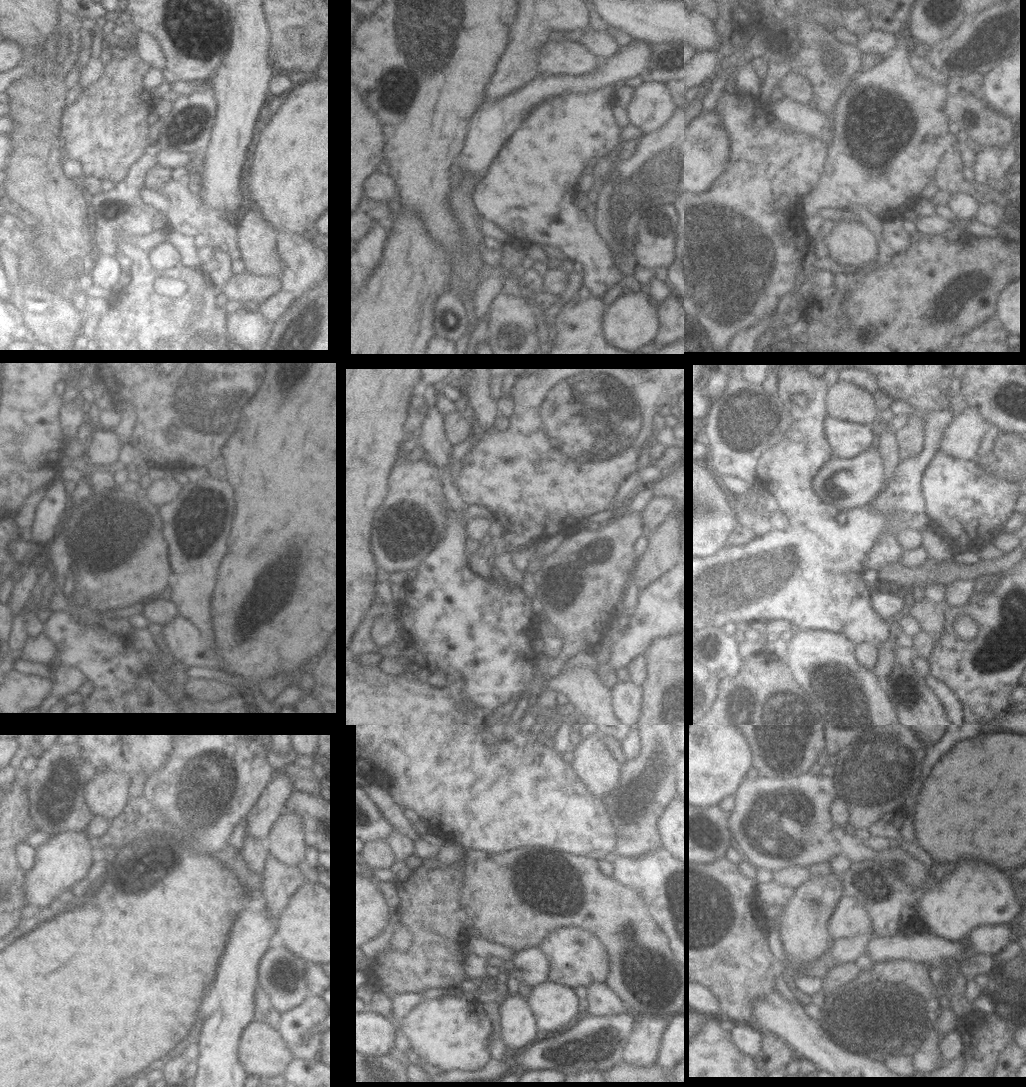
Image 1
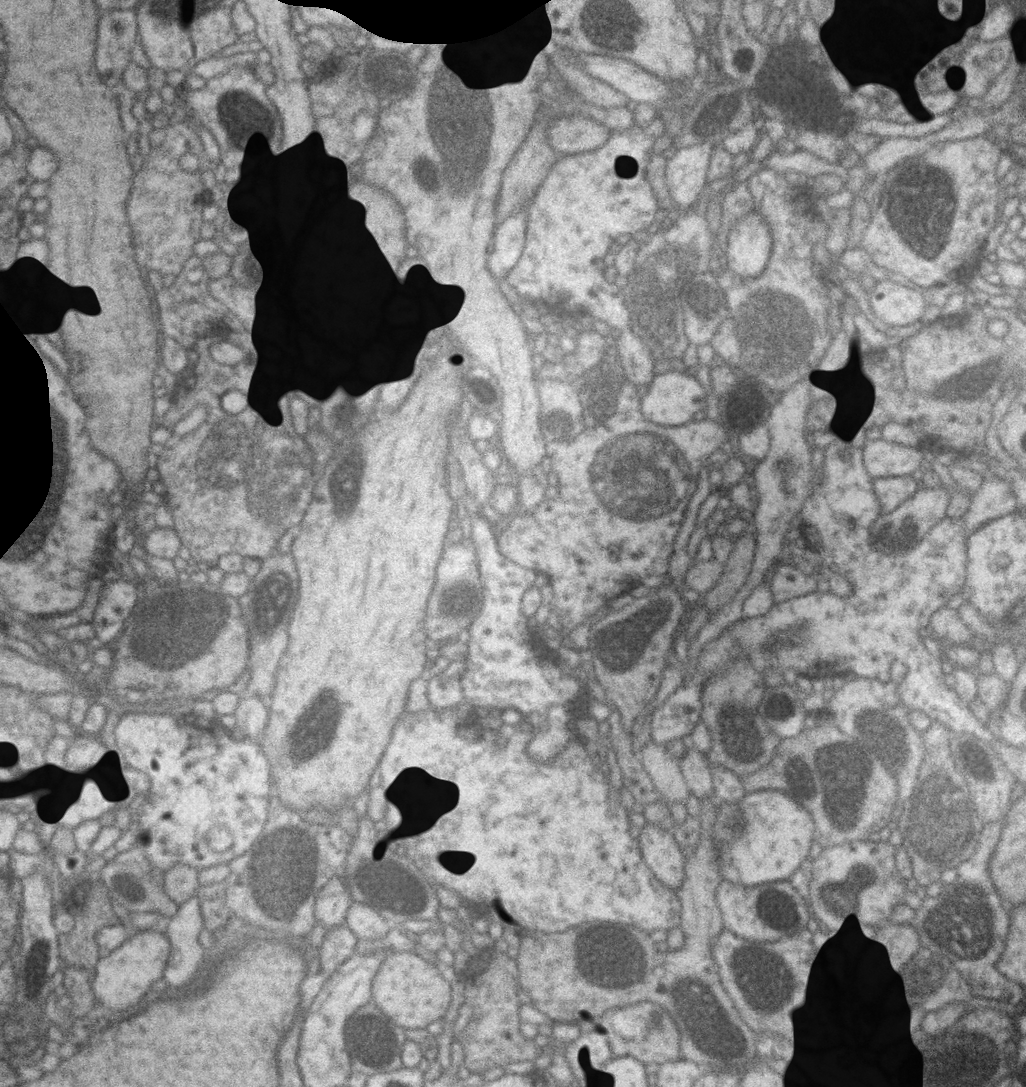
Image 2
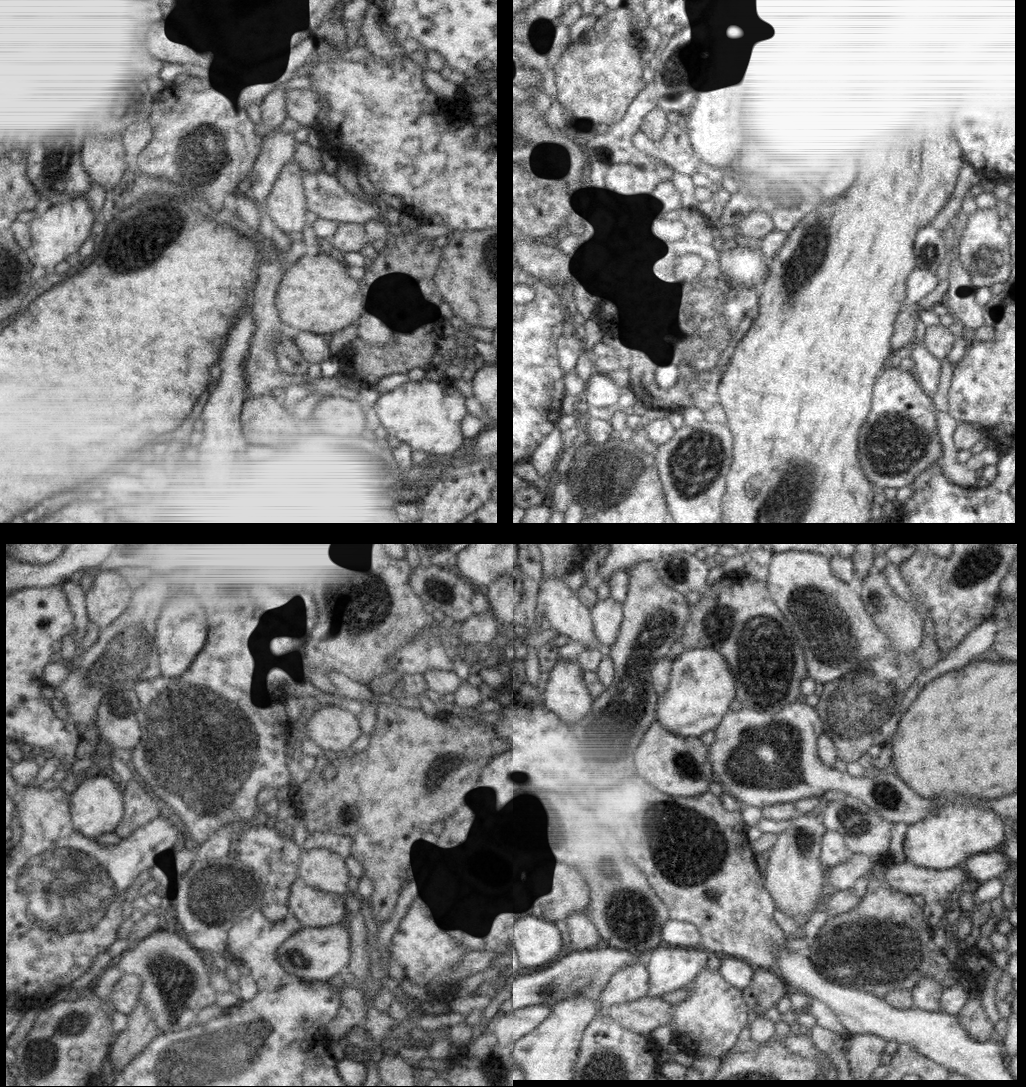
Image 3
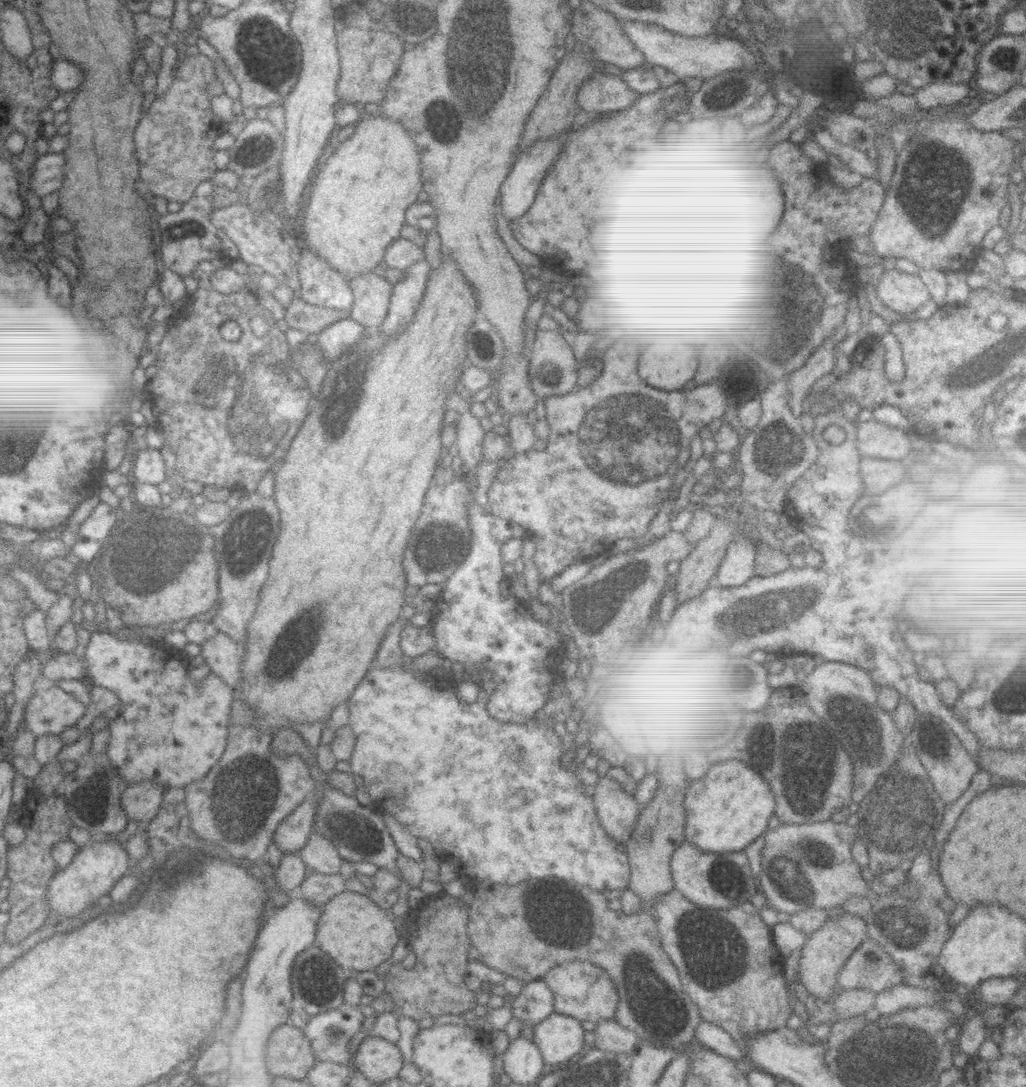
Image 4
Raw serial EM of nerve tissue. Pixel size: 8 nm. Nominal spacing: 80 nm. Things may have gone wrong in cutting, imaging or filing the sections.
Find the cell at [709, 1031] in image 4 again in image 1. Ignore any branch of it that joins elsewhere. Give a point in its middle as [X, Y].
[694, 997]

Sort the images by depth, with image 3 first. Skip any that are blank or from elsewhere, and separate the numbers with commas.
3, 1, 4, 2

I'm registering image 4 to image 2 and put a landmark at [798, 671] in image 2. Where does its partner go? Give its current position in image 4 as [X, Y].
[771, 647]

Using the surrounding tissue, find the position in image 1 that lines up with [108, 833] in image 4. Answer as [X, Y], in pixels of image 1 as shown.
[70, 836]

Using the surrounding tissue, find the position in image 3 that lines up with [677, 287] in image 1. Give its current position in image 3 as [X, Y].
[144, 773]

